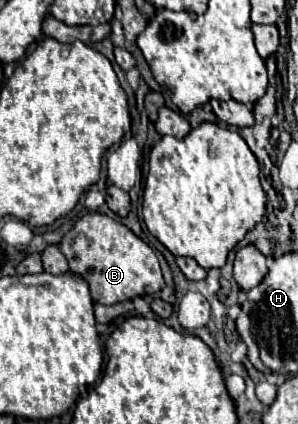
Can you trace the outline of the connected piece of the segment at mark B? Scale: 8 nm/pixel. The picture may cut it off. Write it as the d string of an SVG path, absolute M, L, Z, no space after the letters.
M85 214L77 226L63 236L59 248L69 262L69 270L89 284L91 296L99 304L109 306L135 296L155 294L165 286L155 252L127 226L105 214Z

